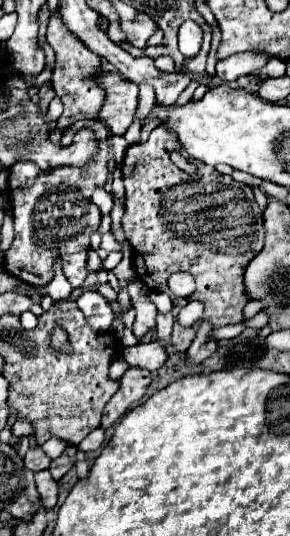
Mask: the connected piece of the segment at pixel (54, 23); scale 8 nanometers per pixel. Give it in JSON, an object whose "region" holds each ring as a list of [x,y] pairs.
{"region":[[[51,16],[49,20],[49,28],[47,28],[47,42],[53,46],[57,62],[53,68],[53,88],[57,92],[57,96],[63,98],[63,114],[57,122],[57,128],[73,124],[75,120],[97,120],[97,110],[101,110],[101,104],[105,100],[105,92],[101,92],[101,84],[97,84],[97,72],[101,72],[101,58],[97,54],[93,54],[89,48],[85,48],[85,44],[81,44],[81,40],[77,40],[75,36],[71,36],[65,28],[65,24],[61,22],[61,16]]]}

